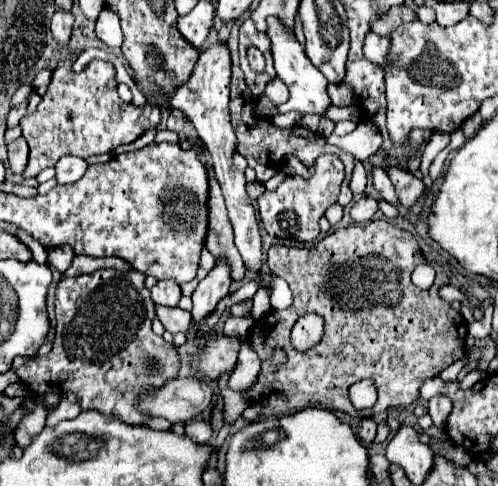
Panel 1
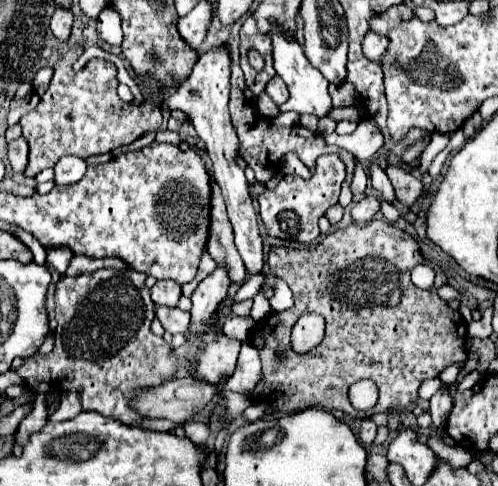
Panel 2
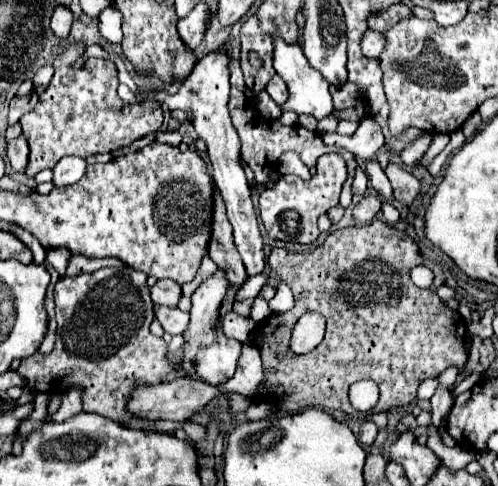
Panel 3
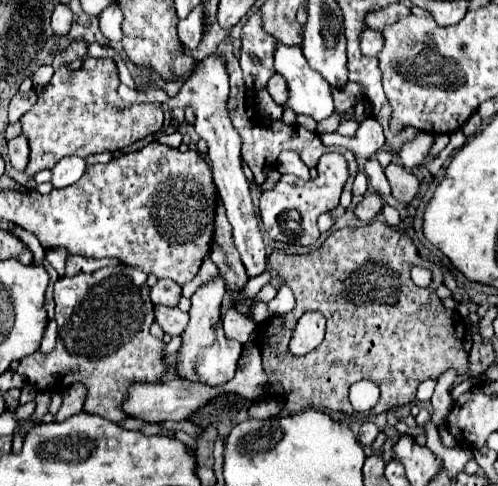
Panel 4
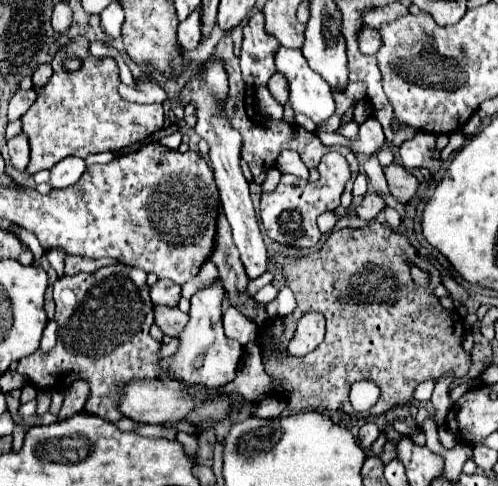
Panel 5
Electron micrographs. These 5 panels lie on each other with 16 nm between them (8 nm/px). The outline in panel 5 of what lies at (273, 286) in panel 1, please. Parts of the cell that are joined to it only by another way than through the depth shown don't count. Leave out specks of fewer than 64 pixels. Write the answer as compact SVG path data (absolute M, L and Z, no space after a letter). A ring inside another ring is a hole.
M282 286L278 296L272 302L268 302L268 314L270 316L286 316L294 308L296 308L296 300L294 300L294 294L288 286Z

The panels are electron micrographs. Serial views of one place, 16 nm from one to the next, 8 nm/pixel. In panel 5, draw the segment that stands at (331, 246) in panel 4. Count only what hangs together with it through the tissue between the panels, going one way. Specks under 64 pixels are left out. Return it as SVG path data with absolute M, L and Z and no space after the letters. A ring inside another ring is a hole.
M372 222L364 228L342 228L334 230L324 246L308 256L302 258L286 258L286 256L272 256L272 262L276 270L282 272L286 278L286 284L292 288L296 296L296 310L284 318L270 318L262 326L270 334L272 348L264 348L262 360L266 366L266 374L280 382L274 390L270 390L270 396L286 400L286 410L292 414L304 412L304 410L322 410L322 412L344 412L350 416L376 416L384 414L386 410L394 406L410 404L414 398L414 390L424 380L438 380L448 370L454 370L456 376L466 376L470 366L470 354L462 348L462 338L466 334L464 318L452 310L446 310L440 300L432 292L430 300L430 288L416 286L410 276L410 264L418 264L420 268L428 268L430 272L440 274L438 268L424 262L416 248L410 244L410 240L398 232L392 230L380 222ZM316 310L324 314L326 318L326 338L324 342L312 350L306 356L290 356L286 352L286 346L292 338L292 332L300 320L302 314ZM358 380L372 380L380 388L380 400L374 408L370 408L364 414L354 412L354 408L348 402L350 386Z

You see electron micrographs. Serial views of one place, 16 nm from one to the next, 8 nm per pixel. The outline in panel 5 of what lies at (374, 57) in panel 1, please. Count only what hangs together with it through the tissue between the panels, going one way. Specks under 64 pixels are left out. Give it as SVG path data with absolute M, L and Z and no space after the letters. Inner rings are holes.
M366 26L366 30L360 34L360 52L366 56L374 56L374 54L378 54L380 48L382 48L380 32Z

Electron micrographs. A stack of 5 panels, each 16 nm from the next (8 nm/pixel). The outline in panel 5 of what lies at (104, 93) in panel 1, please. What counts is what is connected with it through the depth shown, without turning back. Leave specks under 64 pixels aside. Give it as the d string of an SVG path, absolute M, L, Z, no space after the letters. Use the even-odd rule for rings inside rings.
M74 38L68 44L84 44L82 68L68 72L64 68L66 60L76 56L56 52L52 60L54 74L50 82L38 92L34 106L20 118L22 130L30 140L30 164L26 172L32 176L40 170L50 170L58 160L66 156L86 158L98 152L116 152L126 148L146 136L160 132L164 126L162 104L130 104L124 102L118 94L118 66L112 58L94 58L88 54L88 40Z

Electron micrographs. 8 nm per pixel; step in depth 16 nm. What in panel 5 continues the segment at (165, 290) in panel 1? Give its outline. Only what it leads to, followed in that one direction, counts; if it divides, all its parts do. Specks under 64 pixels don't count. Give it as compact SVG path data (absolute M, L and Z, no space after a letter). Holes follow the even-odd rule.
M158 280L150 288L150 298L154 304L164 304L164 306L178 306L180 300L180 286L174 284L172 280Z

